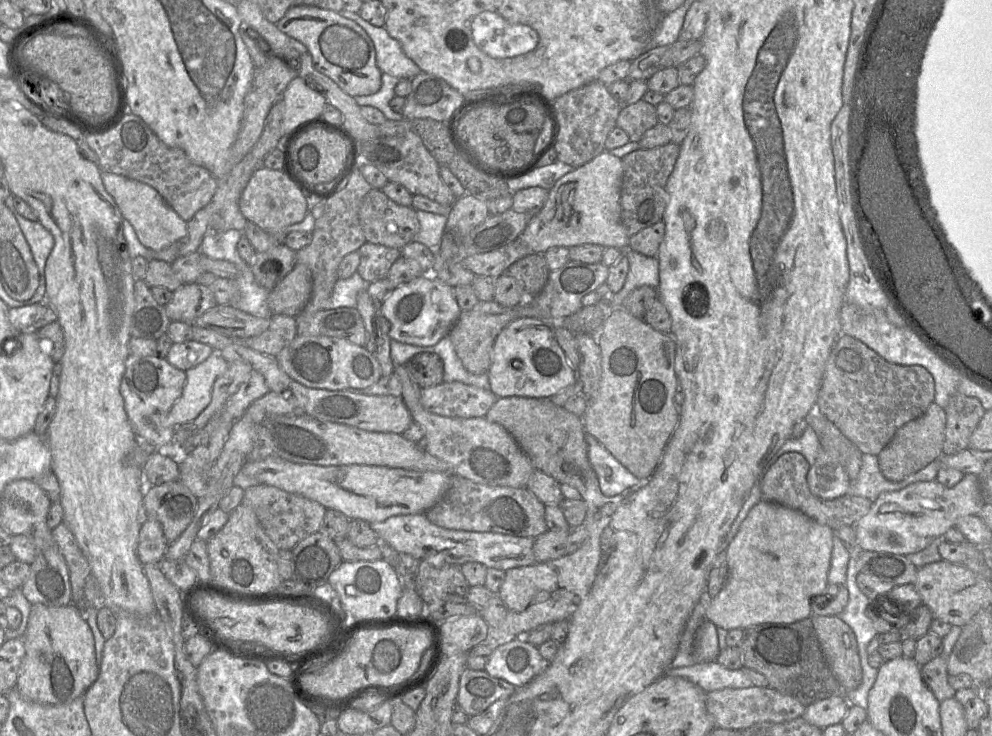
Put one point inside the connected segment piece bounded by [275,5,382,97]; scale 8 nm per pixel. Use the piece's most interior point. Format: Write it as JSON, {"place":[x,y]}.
{"place":[341,49]}

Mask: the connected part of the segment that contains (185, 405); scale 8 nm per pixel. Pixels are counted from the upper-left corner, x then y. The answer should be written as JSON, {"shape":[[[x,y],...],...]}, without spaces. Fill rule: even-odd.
{"shape":[[[214,350],[204,362],[187,370],[182,395],[168,415],[169,426],[177,429],[196,419],[210,404],[213,385],[227,368],[221,351]]]}

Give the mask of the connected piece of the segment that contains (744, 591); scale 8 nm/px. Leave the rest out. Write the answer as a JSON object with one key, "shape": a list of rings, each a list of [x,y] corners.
{"shape":[[[760,501],[749,510],[746,518],[741,523],[740,528],[735,537],[729,543],[727,543],[727,536],[725,538],[724,551],[726,553],[728,567],[727,579],[721,591],[714,598],[707,599],[705,613],[706,620],[712,622],[717,627],[721,627],[726,630],[732,630],[734,628],[744,630],[748,627],[755,626],[761,623],[793,623],[804,618],[810,617],[810,615],[812,614],[812,599],[816,595],[823,594],[826,586],[828,585],[827,575],[831,560],[832,539],[833,530],[829,526],[822,525],[816,522],[815,520],[798,510],[773,502]]]}

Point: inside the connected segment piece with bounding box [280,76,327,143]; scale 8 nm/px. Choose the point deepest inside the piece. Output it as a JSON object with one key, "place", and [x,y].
{"place":[300,102]}

